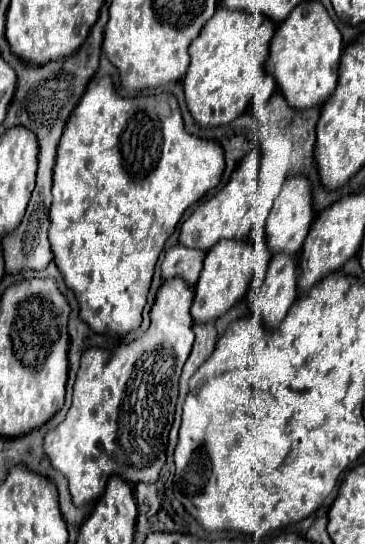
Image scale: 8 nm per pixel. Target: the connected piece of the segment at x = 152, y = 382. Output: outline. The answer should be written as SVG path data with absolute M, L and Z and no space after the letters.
M169 279L161 285L155 305L151 307L151 325L143 337L131 341L129 345L121 343L113 351L91 347L81 357L81 367L75 379L73 405L67 411L65 419L55 431L45 435L45 455L53 469L61 471L67 477L71 501L75 507L85 505L103 495L105 483L109 477L119 475L121 479L135 481L141 479L155 483L163 465L167 451L167 437L173 425L179 375L189 357L193 345L193 317L191 317L193 289L181 279Z

